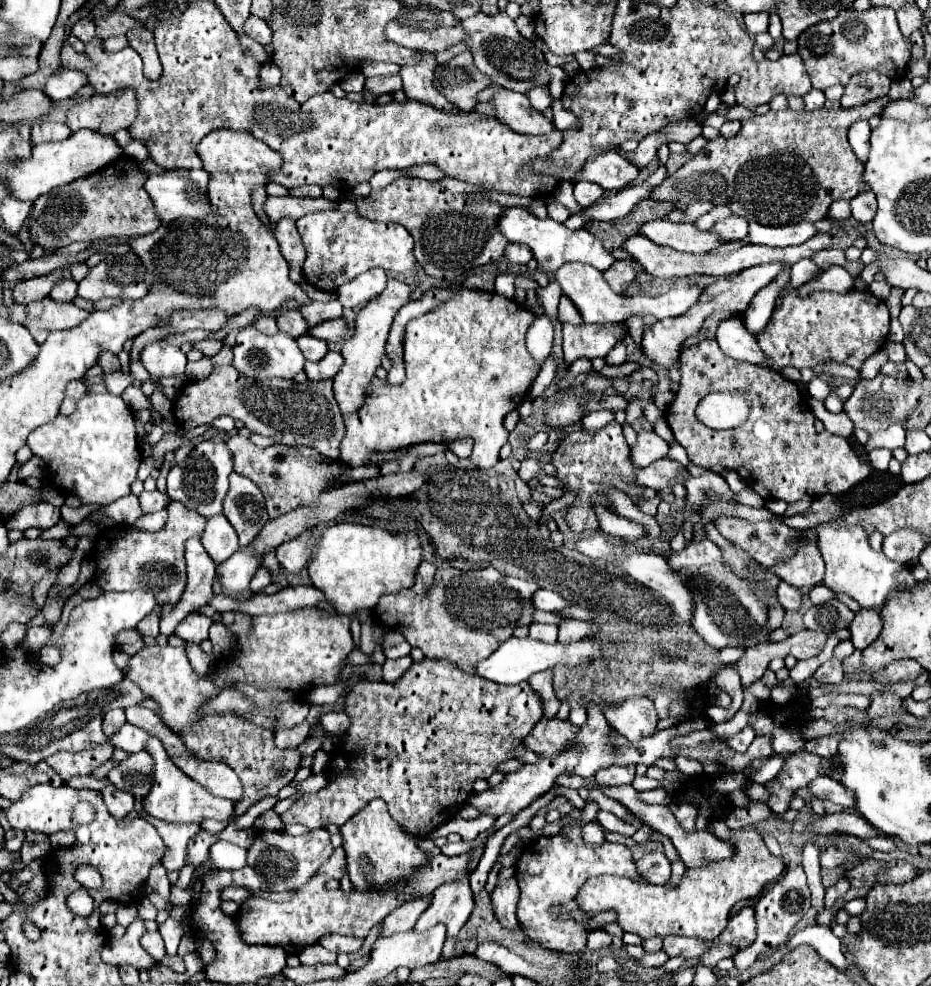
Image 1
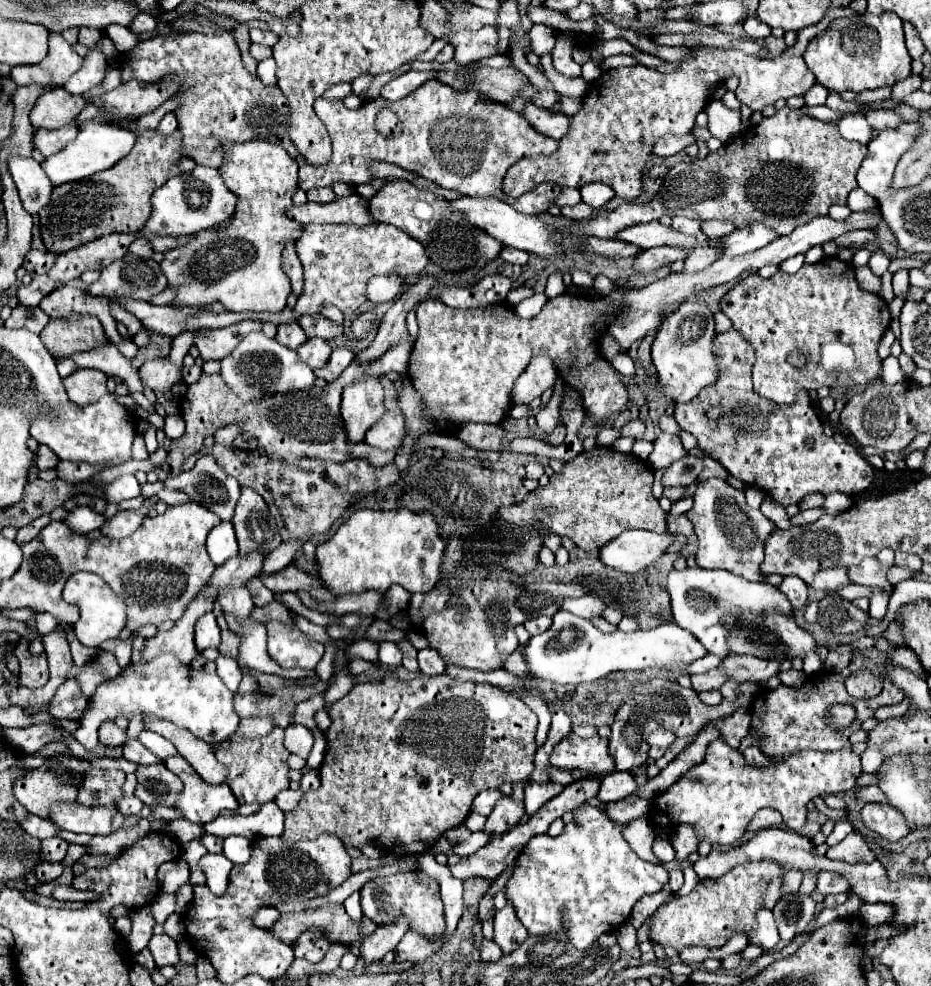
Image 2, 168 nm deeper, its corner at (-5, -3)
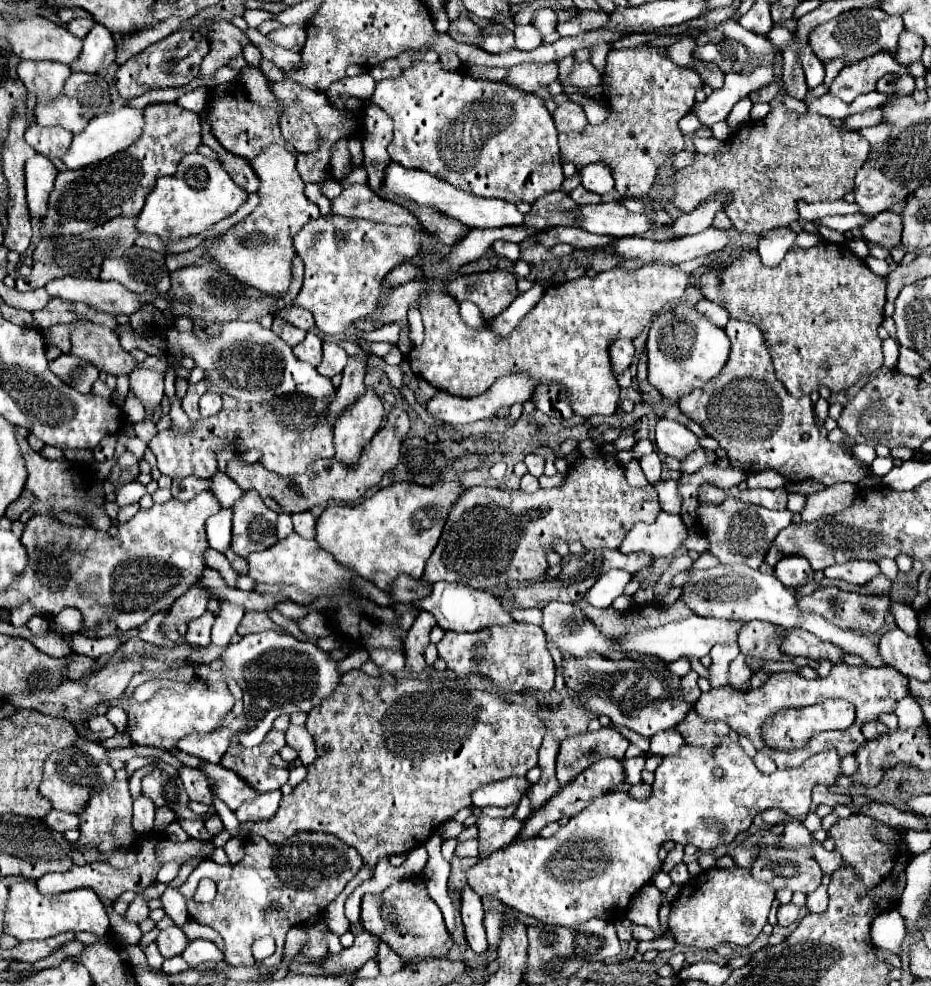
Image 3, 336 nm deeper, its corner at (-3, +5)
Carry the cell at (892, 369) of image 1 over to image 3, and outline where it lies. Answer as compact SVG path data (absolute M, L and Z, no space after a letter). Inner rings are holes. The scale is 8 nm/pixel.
M893 338L883 340L883 354L885 354L885 366L893 370L895 364L897 364L897 356L899 356L899 344L897 344L897 340L893 340Z

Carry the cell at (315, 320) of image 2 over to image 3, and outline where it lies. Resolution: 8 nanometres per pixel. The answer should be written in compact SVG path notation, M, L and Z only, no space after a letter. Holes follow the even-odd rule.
M287 306L287 308L279 310L279 316L285 322L289 322L289 324L301 328L301 330L311 330L315 326L313 314L309 310L305 310L305 308L301 308L301 306Z

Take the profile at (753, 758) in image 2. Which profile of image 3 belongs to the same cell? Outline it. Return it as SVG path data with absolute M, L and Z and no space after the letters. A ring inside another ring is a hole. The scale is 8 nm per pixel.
M757 752L755 758L753 758L753 762L755 762L755 766L757 766L763 774L773 774L773 772L777 770L775 762L773 762L767 754L763 754L763 752Z

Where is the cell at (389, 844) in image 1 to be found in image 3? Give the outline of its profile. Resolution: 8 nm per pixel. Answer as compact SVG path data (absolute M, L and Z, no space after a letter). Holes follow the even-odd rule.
M421 876L399 880L381 894L363 896L361 924L373 936L379 936L389 948L393 948L405 966L417 964L425 958L445 958L453 946L439 906L429 898Z

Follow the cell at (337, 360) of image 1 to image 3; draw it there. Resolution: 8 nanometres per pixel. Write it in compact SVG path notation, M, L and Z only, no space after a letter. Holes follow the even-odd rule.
M323 342L323 362L317 366L317 372L321 372L327 378L333 378L335 374L343 372L347 366L347 352L339 348L335 342Z

